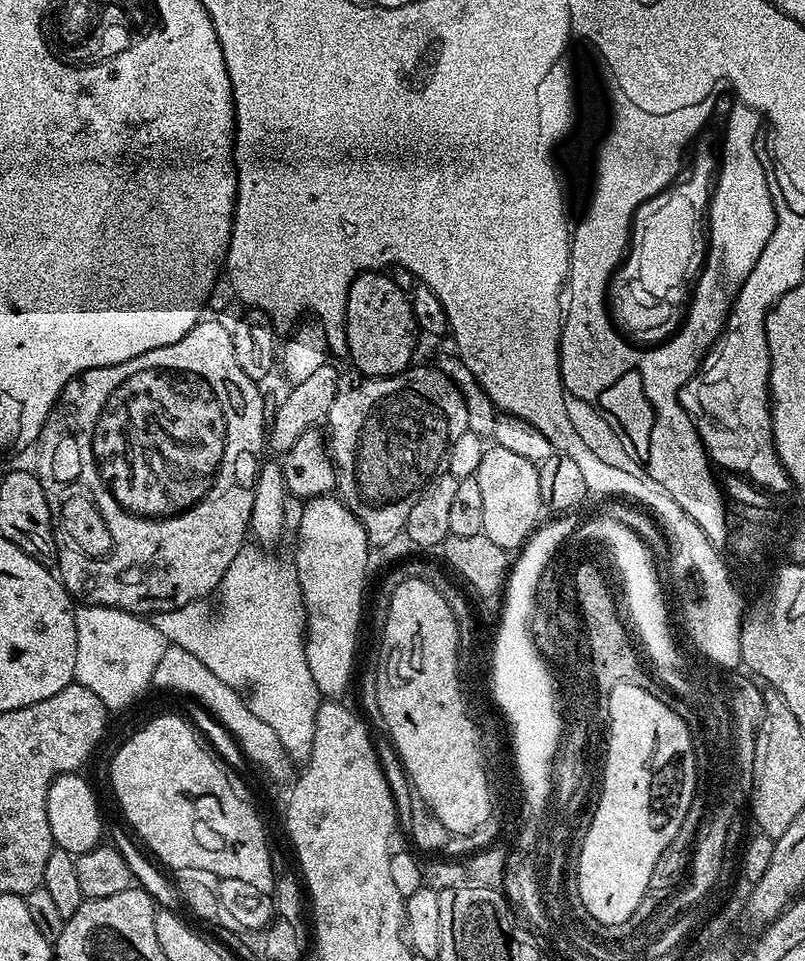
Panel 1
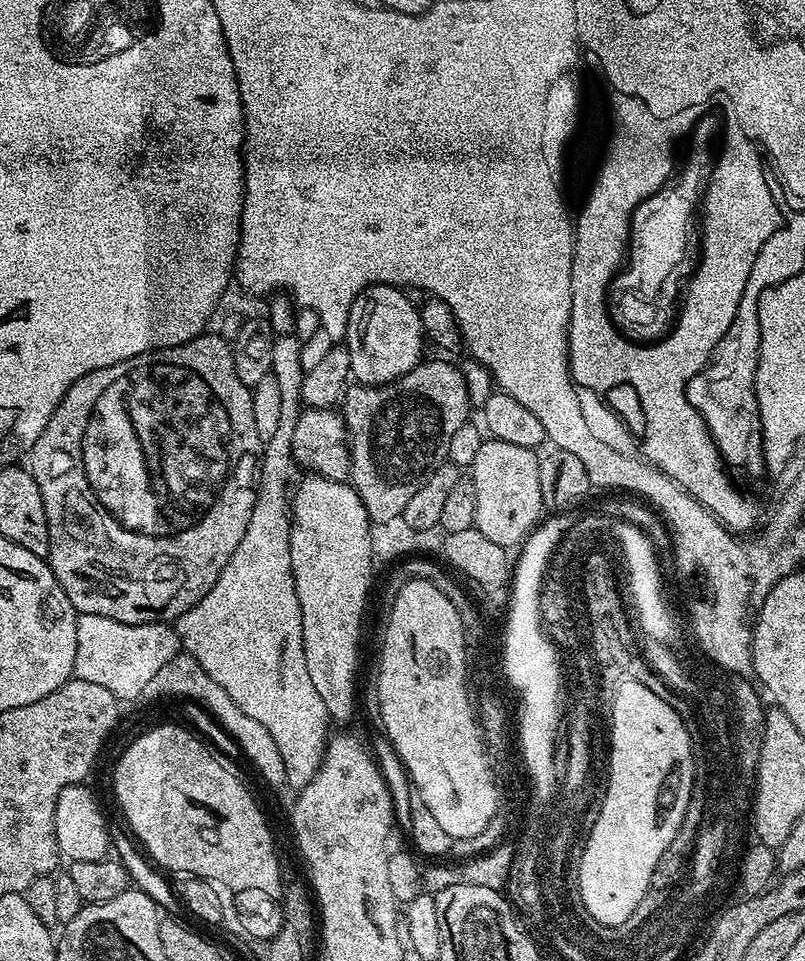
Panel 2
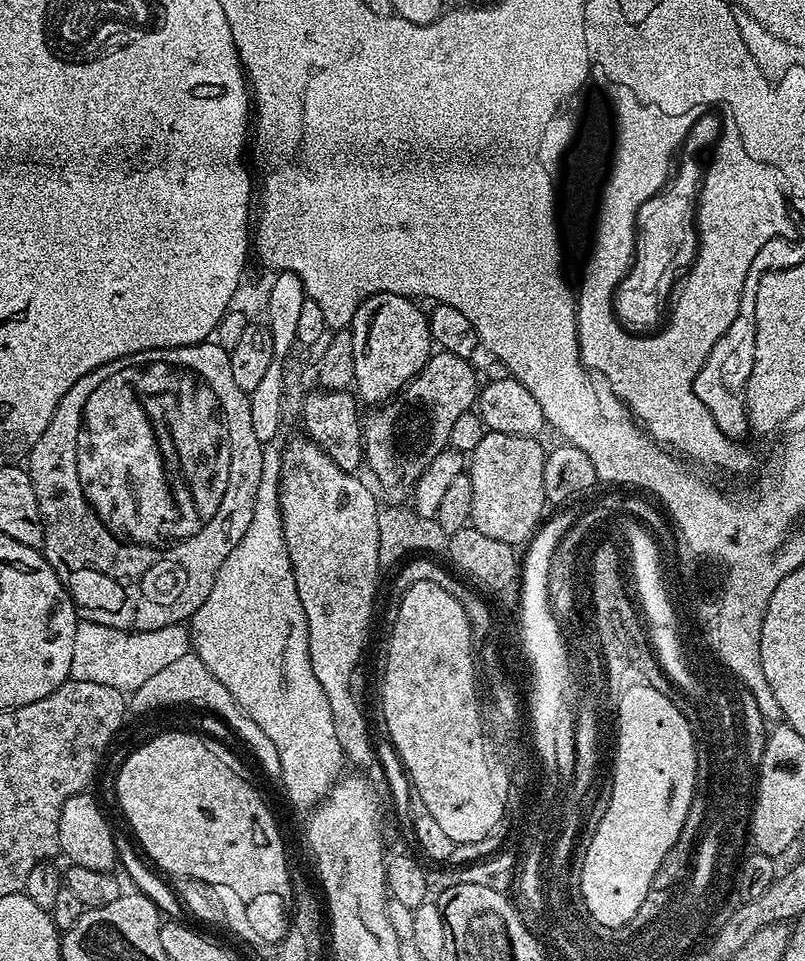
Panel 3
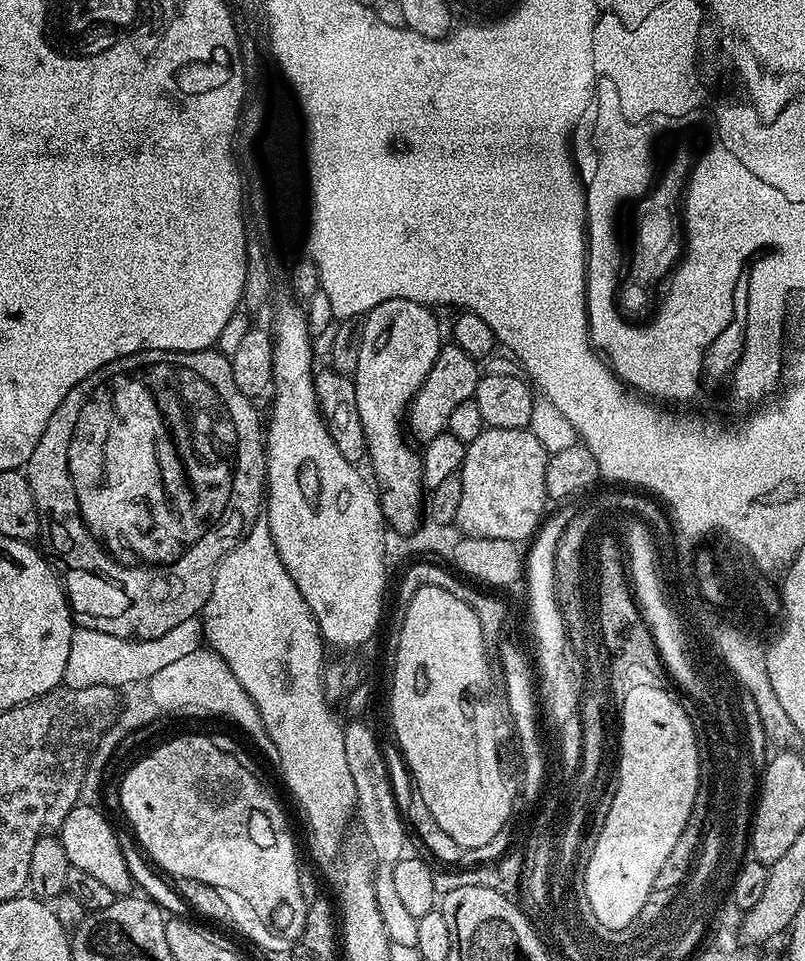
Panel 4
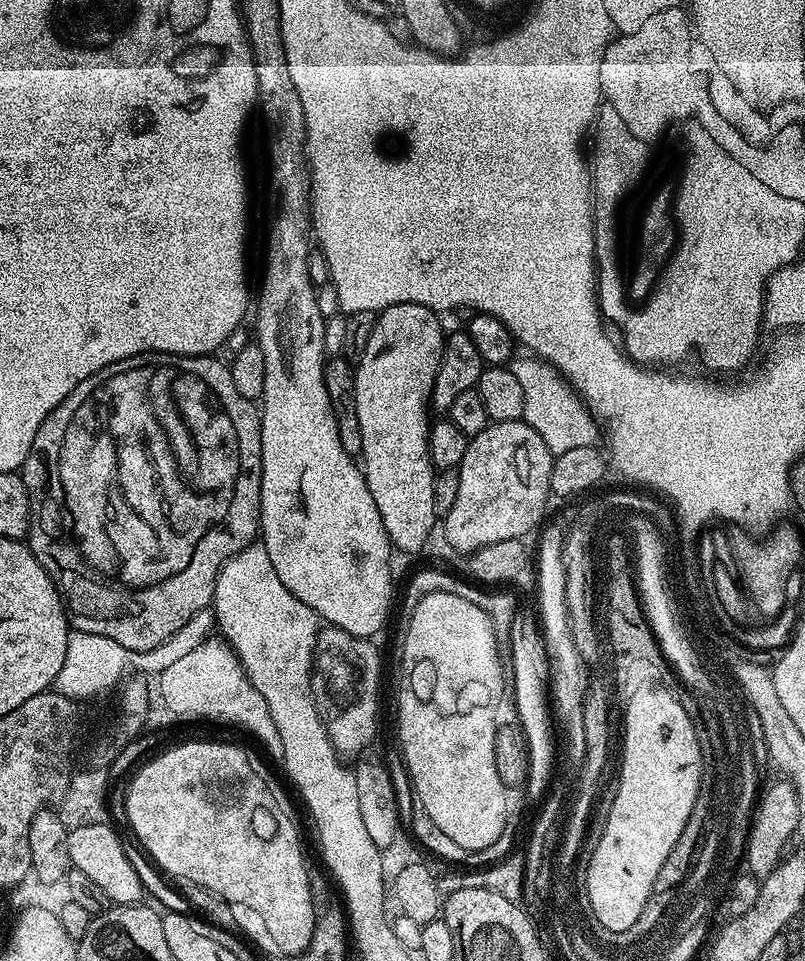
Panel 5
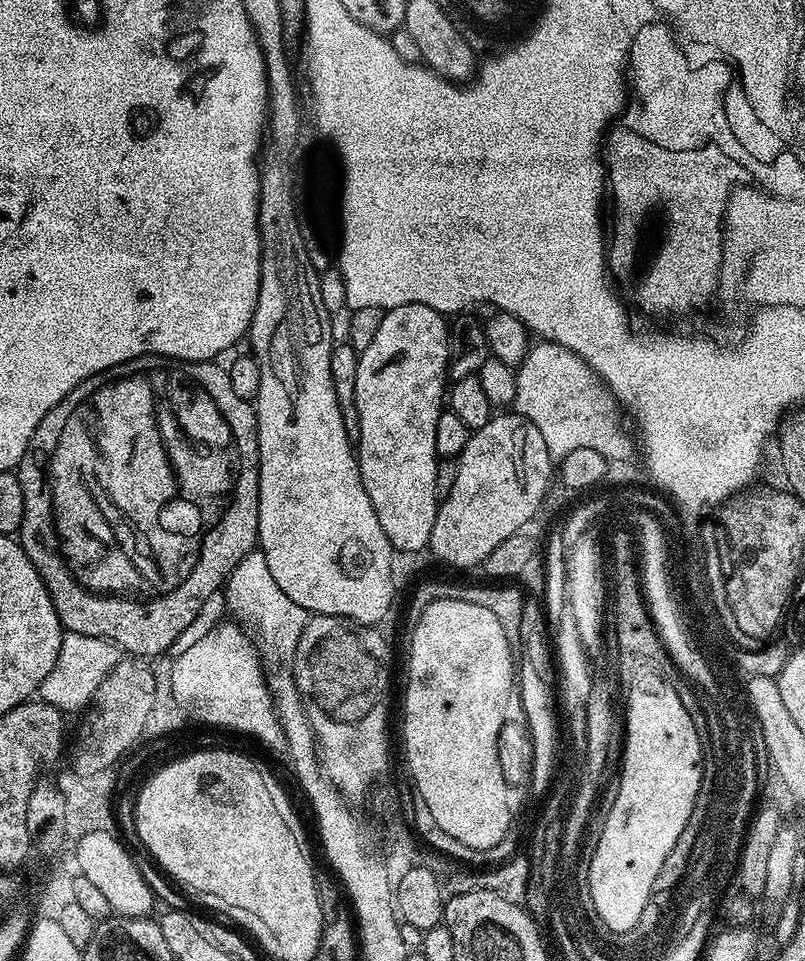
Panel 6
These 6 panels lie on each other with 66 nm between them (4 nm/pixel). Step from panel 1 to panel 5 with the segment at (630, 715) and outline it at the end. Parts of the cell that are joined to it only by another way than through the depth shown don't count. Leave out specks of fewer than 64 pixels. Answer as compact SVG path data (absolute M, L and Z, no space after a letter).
M643 686L638 694L629 700L626 712L628 731L626 732L626 763L624 763L624 788L619 788L616 808L606 820L607 833L594 844L588 866L588 892L594 917L598 918L606 930L622 931L629 929L637 921L647 900L654 895L652 887L666 854L674 850L678 834L686 826L695 798L699 792L701 758L699 739L691 718L680 705L680 696L664 688Z

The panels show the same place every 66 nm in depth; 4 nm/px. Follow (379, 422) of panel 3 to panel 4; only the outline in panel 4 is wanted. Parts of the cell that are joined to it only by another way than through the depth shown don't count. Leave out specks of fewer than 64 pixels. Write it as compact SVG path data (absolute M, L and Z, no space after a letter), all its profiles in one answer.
M451 342L445 343L441 347L434 366L430 366L430 374L426 374L426 382L422 382L422 386L416 392L415 398L406 409L407 427L410 432L410 427L412 427L413 434L421 442L438 438L438 434L442 434L447 429L450 422L450 414L458 406L462 406L462 402L475 397L476 387L482 375L481 369L478 370L476 368L479 368L477 361L468 356L466 350L462 350Z

